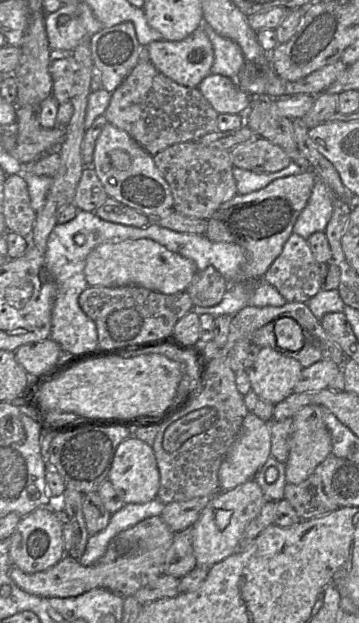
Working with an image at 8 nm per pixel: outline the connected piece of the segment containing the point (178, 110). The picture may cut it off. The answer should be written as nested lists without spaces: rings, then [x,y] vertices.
[[[138,62],[111,93],[103,116],[107,123],[127,132],[149,154],[154,156],[178,143],[197,141],[216,131],[218,113],[197,88],[177,84],[150,62]]]

